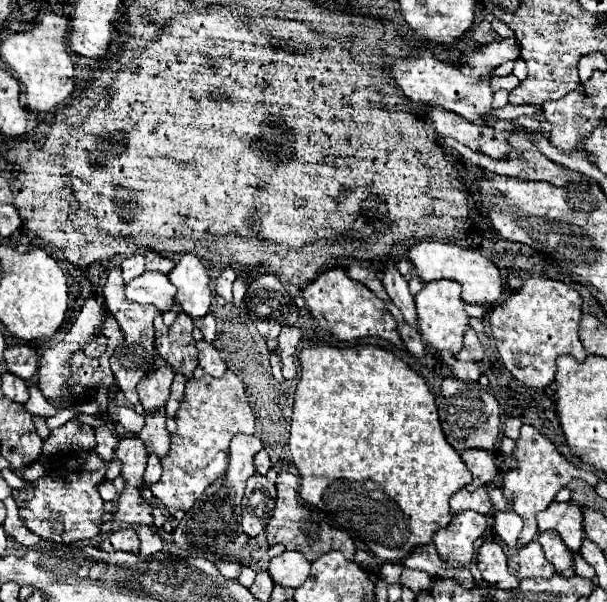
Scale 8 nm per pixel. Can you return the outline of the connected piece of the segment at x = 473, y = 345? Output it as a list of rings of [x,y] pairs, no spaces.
[[[472,327],[464,333],[464,347],[460,353],[456,353],[456,357],[460,361],[482,361],[484,359],[484,347],[478,339],[478,333]]]

